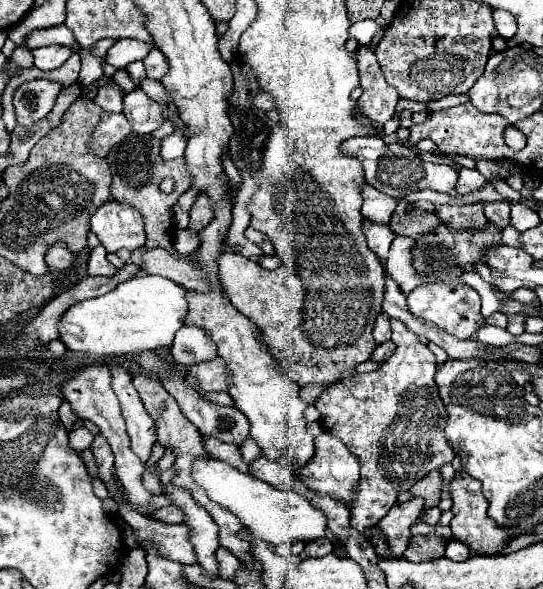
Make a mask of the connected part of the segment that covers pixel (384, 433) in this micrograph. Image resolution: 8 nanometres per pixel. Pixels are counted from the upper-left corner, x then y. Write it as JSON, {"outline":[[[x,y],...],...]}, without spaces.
{"outline":[[[390,318],[396,352],[376,372],[354,374],[328,386],[316,400],[324,428],[340,438],[360,462],[360,480],[352,496],[350,526],[360,534],[382,520],[396,504],[398,494],[410,490],[432,470],[440,470],[454,460],[454,450],[446,444],[446,406],[434,382],[436,358],[418,336],[396,318]]]}

